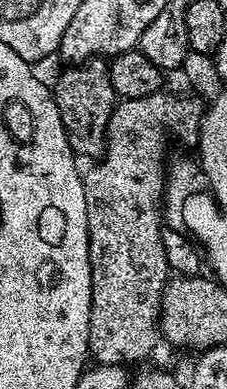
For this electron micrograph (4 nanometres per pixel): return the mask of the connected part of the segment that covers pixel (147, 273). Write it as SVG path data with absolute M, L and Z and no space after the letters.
M160 92L157 94L150 94L149 96L141 96L140 98L124 98L116 105L115 111L111 113L111 119L107 125L107 148L103 152L103 157L98 159L94 163L95 166L91 171L82 175L83 187L85 188L85 208L87 209L87 219L89 220L89 260L91 261L91 327L89 328L89 354L96 363L103 363L105 365L123 366L124 364L130 364L129 362L139 362L142 358L147 358L155 350L155 345L161 342L161 335L159 333L159 305L163 299L163 293L167 287L169 281L169 271L167 268L167 260L165 258L165 247L161 244L161 232L165 228L163 220L163 212L161 209L161 203L163 201L163 188L165 185L165 161L163 157L167 154L167 134L172 134L179 142L184 142L185 145L194 147L199 140L199 125L203 122L203 115L205 113L204 103L199 103L195 98L186 98L183 94L166 94L166 92Z

